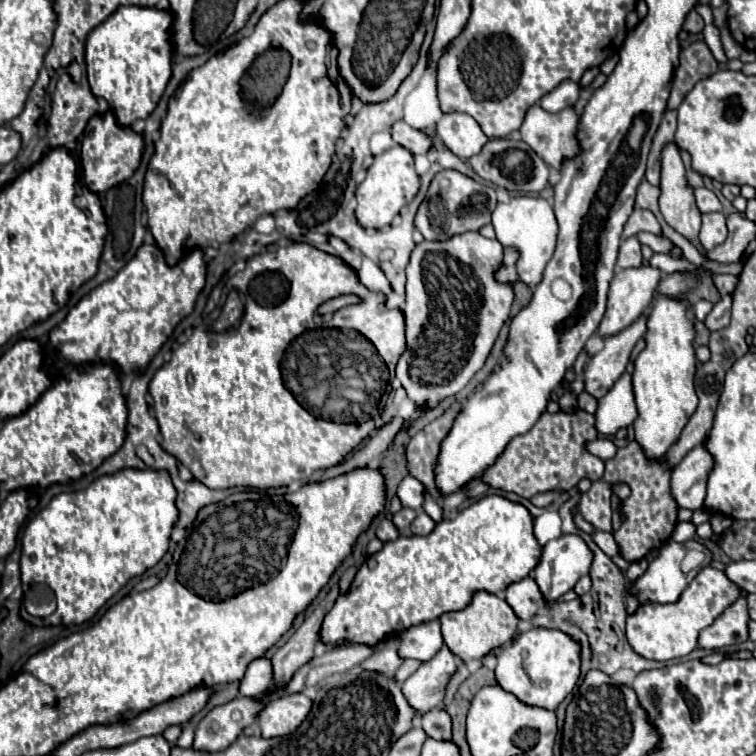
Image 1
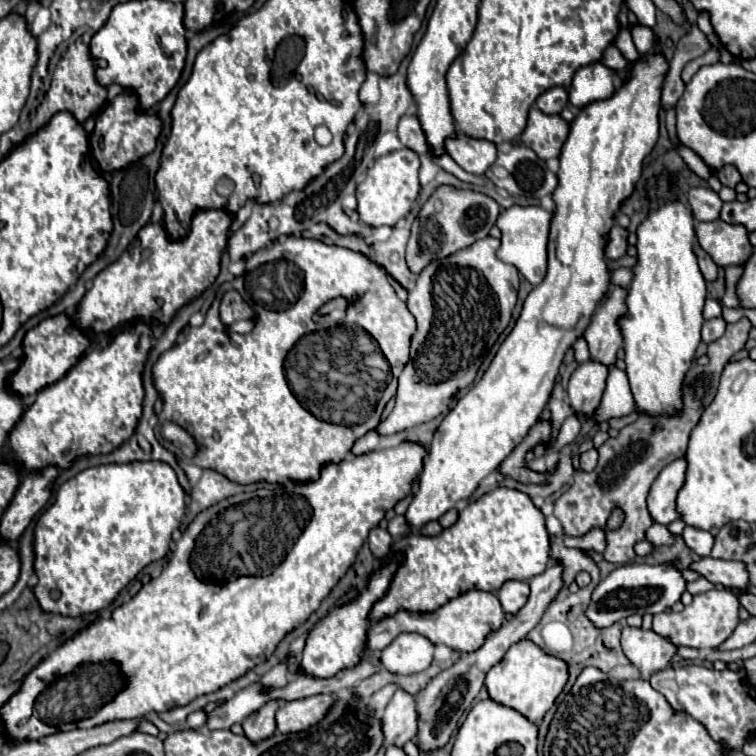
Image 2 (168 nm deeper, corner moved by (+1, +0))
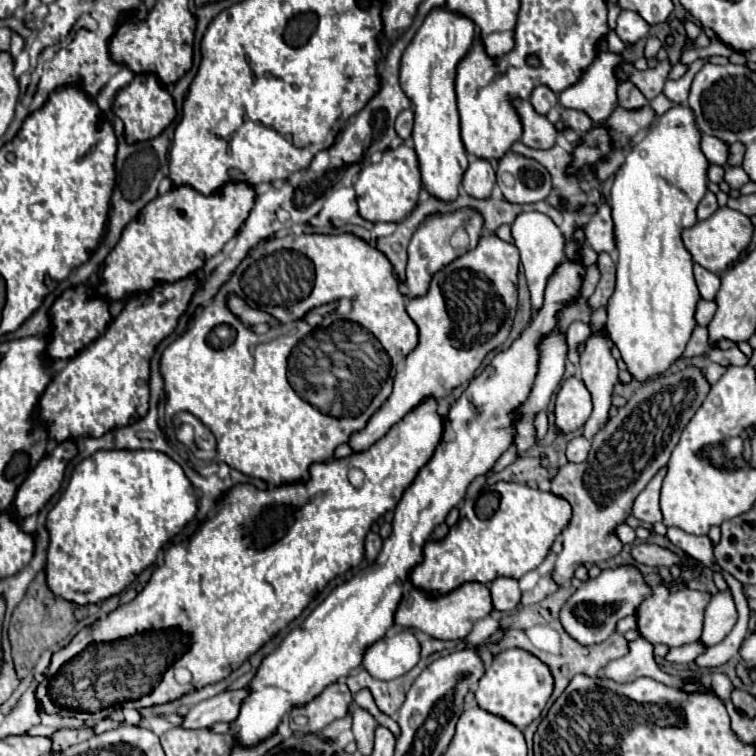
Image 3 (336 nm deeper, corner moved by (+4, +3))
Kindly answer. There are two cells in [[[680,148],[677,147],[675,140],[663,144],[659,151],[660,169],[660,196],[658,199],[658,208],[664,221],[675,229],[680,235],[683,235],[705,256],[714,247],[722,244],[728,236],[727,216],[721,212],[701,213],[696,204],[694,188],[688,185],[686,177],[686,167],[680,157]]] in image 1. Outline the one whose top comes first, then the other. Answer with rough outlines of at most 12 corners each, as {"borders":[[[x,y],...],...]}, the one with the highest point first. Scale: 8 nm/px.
{"borders":[[[675,140],[659,151],[664,221],[705,256],[701,215]],[[703,213],[697,237],[705,252],[727,236],[727,216]]]}

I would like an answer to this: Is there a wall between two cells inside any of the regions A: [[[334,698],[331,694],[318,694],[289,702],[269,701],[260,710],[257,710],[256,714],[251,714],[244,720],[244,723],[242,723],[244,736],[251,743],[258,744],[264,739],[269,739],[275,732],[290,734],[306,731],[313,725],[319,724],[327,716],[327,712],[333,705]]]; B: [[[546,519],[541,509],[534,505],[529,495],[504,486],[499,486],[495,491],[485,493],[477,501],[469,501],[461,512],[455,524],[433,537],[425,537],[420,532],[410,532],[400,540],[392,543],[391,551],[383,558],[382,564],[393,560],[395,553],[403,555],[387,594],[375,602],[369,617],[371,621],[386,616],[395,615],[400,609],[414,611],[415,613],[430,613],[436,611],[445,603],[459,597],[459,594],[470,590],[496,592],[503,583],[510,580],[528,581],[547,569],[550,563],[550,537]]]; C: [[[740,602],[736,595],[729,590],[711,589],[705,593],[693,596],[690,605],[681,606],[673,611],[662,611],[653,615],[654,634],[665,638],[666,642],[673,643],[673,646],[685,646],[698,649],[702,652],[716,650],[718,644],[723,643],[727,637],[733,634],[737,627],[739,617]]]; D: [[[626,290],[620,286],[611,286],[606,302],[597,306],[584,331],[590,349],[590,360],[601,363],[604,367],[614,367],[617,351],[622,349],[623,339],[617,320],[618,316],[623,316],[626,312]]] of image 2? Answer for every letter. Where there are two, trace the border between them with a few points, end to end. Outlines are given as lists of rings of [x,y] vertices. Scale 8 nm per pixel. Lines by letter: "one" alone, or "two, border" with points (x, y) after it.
A: two, border (282, 702), (275, 714), (276, 729), (278, 731)
B: one
C: one
D: one

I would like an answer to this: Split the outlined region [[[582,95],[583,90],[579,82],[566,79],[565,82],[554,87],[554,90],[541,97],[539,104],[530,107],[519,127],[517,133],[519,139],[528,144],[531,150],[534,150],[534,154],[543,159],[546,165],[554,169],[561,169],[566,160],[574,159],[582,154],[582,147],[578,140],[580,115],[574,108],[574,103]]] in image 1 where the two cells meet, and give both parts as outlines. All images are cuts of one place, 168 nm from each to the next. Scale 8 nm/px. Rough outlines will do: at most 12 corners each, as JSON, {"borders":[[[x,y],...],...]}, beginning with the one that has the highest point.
{"borders":[[[566,79],[540,99],[540,107],[559,113],[573,107],[583,90]],[[535,104],[517,135],[546,165],[582,154],[574,106]]]}

